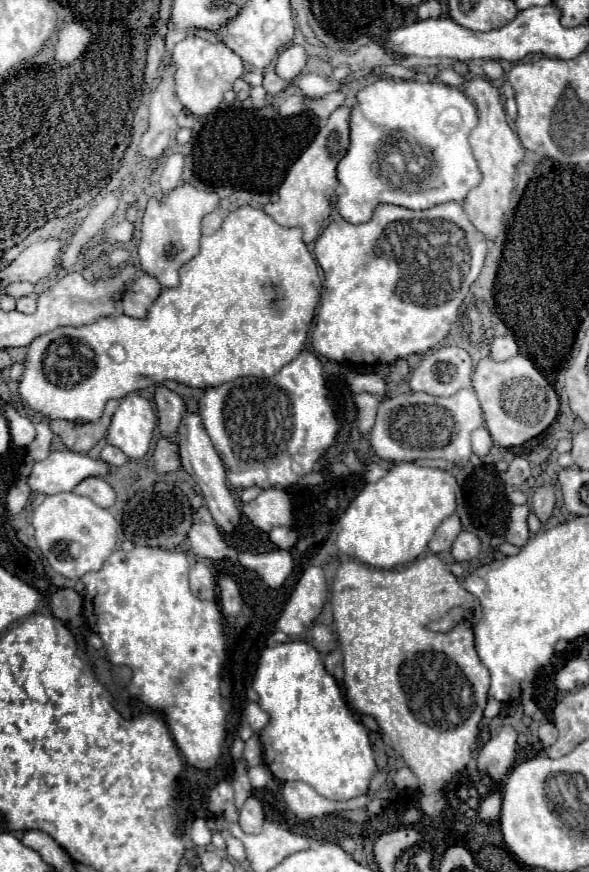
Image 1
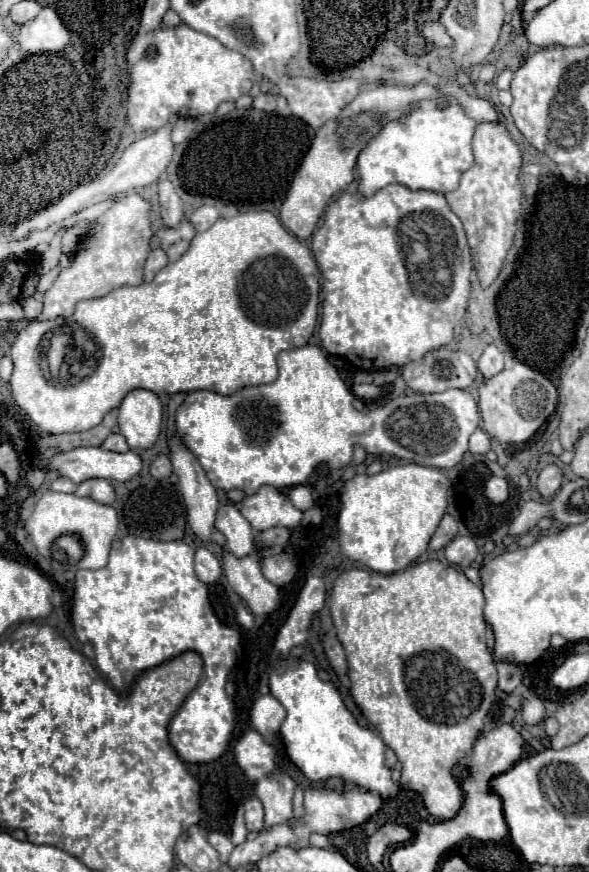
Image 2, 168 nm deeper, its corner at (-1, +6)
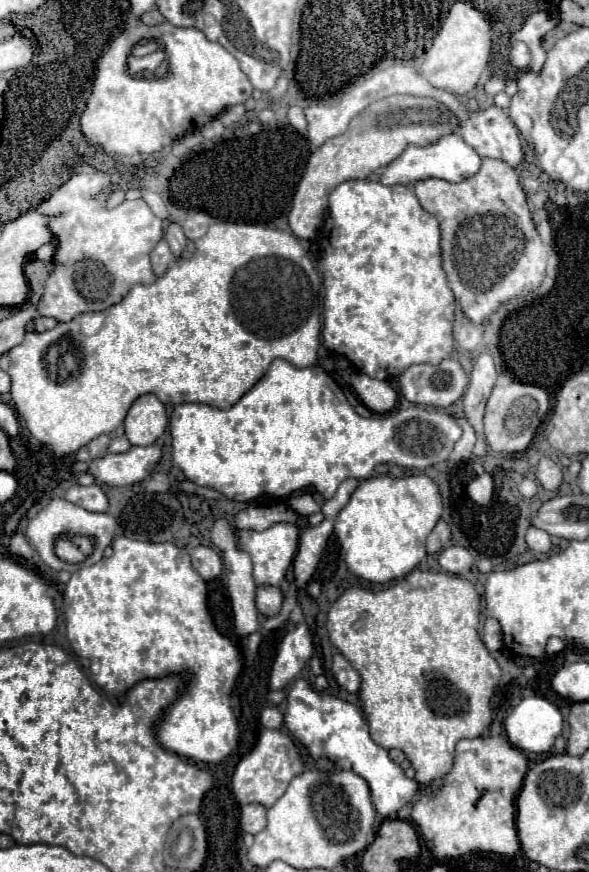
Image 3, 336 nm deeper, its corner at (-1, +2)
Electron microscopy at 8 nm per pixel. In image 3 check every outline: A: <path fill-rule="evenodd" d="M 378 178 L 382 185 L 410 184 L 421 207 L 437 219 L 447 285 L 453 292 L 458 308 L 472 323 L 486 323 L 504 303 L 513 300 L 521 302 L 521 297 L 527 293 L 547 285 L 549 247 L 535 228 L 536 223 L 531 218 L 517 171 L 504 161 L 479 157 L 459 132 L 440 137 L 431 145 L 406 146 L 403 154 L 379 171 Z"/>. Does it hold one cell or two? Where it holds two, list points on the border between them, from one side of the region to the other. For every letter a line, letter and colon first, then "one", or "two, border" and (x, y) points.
A: two, border (482, 158), (475, 174), (458, 182), (429, 176), (417, 180), (411, 185)

